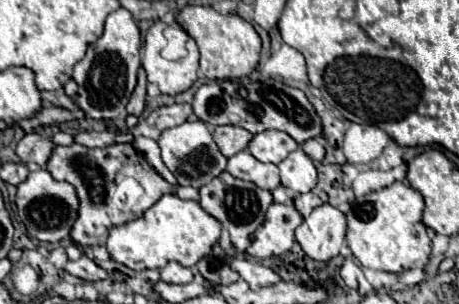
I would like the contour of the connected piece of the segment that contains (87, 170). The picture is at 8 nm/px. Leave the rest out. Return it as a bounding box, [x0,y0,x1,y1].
[47,143,175,247]

